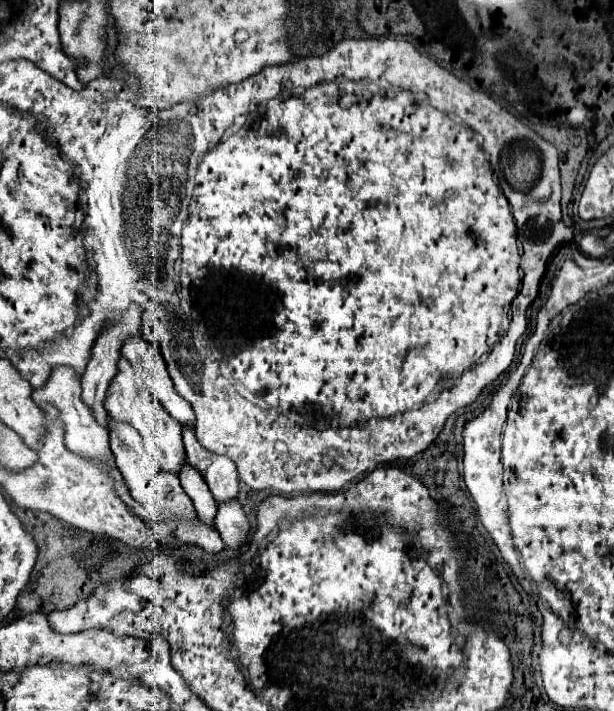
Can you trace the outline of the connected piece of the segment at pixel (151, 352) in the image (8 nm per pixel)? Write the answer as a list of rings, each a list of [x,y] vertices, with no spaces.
[[[132,336],[132,340],[124,344],[124,358],[130,360],[138,380],[142,380],[152,390],[166,412],[172,412],[172,416],[182,426],[194,424],[196,418],[192,408],[188,408],[188,402],[174,390],[164,358],[150,342],[146,342],[142,336]]]

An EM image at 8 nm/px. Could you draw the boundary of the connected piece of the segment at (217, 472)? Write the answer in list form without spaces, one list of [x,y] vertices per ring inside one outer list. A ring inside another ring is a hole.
[[[190,426],[182,430],[182,440],[186,446],[188,462],[204,476],[216,502],[226,502],[230,498],[236,498],[238,496],[236,466],[226,456],[216,456],[214,452],[208,452],[196,440],[196,430]]]

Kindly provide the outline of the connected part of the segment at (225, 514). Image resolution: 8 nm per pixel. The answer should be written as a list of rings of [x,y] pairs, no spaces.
[[[230,500],[228,504],[218,504],[214,526],[228,548],[238,548],[240,544],[244,544],[250,530],[250,524],[238,500]]]

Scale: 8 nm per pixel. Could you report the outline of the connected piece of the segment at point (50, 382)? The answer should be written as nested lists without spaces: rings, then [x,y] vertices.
[[[56,366],[50,372],[50,378],[46,380],[46,384],[42,388],[32,390],[32,400],[38,406],[48,402],[48,404],[54,404],[60,410],[60,418],[62,418],[62,424],[64,424],[64,430],[66,430],[64,442],[72,452],[88,456],[88,458],[98,458],[102,462],[112,464],[114,456],[112,456],[112,450],[110,450],[110,444],[108,444],[108,430],[100,428],[100,424],[96,424],[96,420],[92,420],[92,408],[88,408],[88,404],[84,404],[80,400],[80,380],[82,380],[82,376],[74,368]]]

